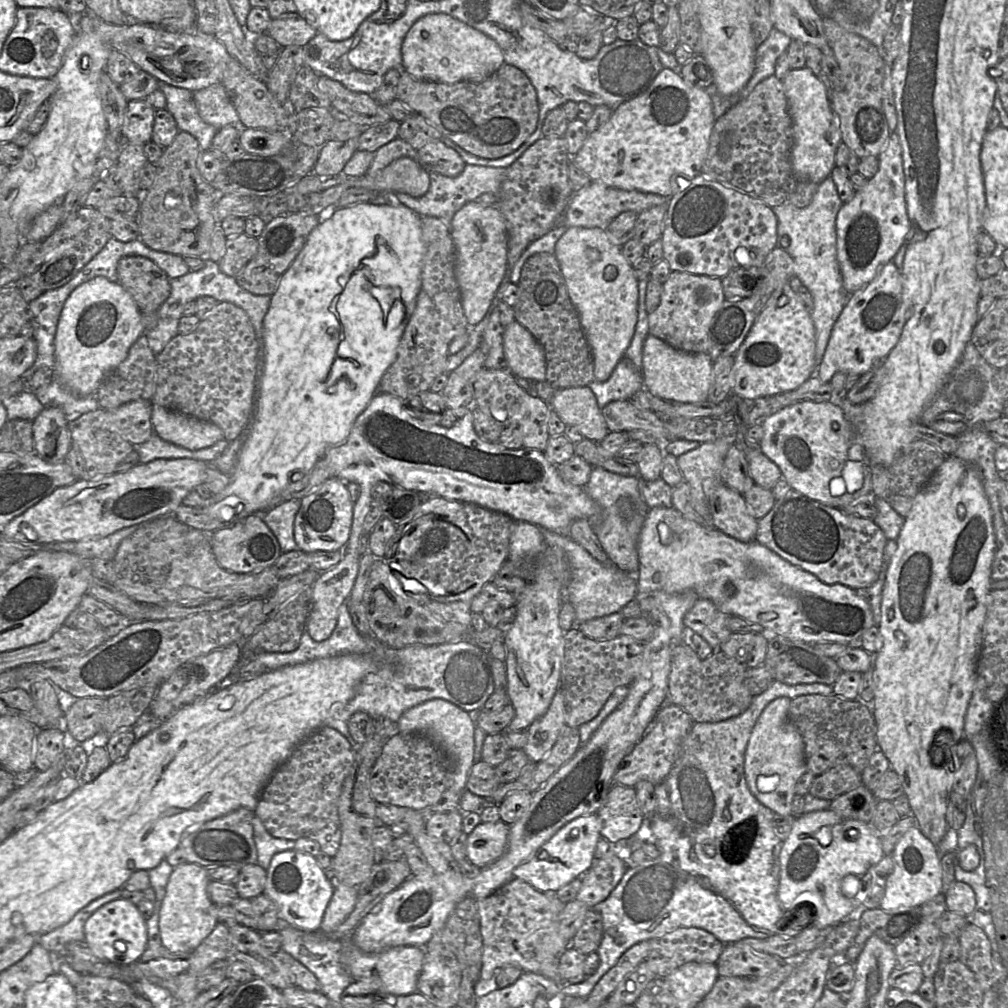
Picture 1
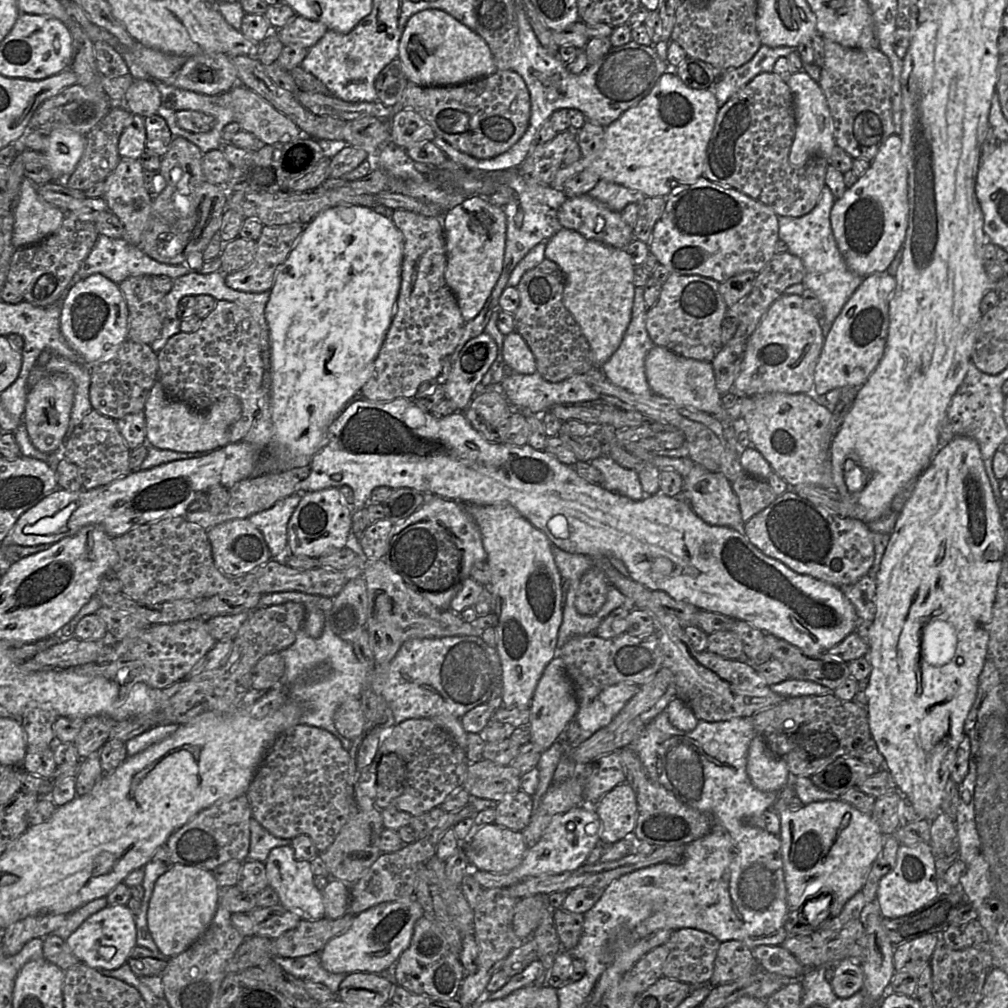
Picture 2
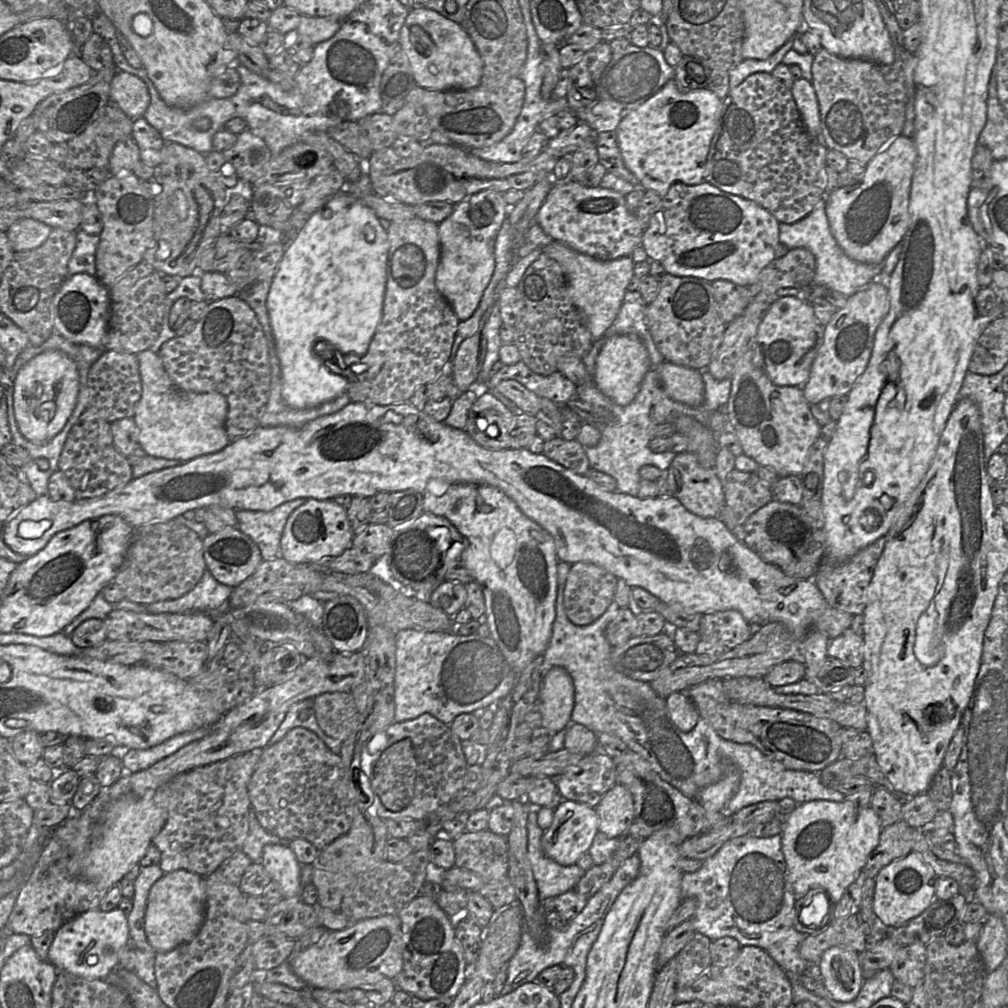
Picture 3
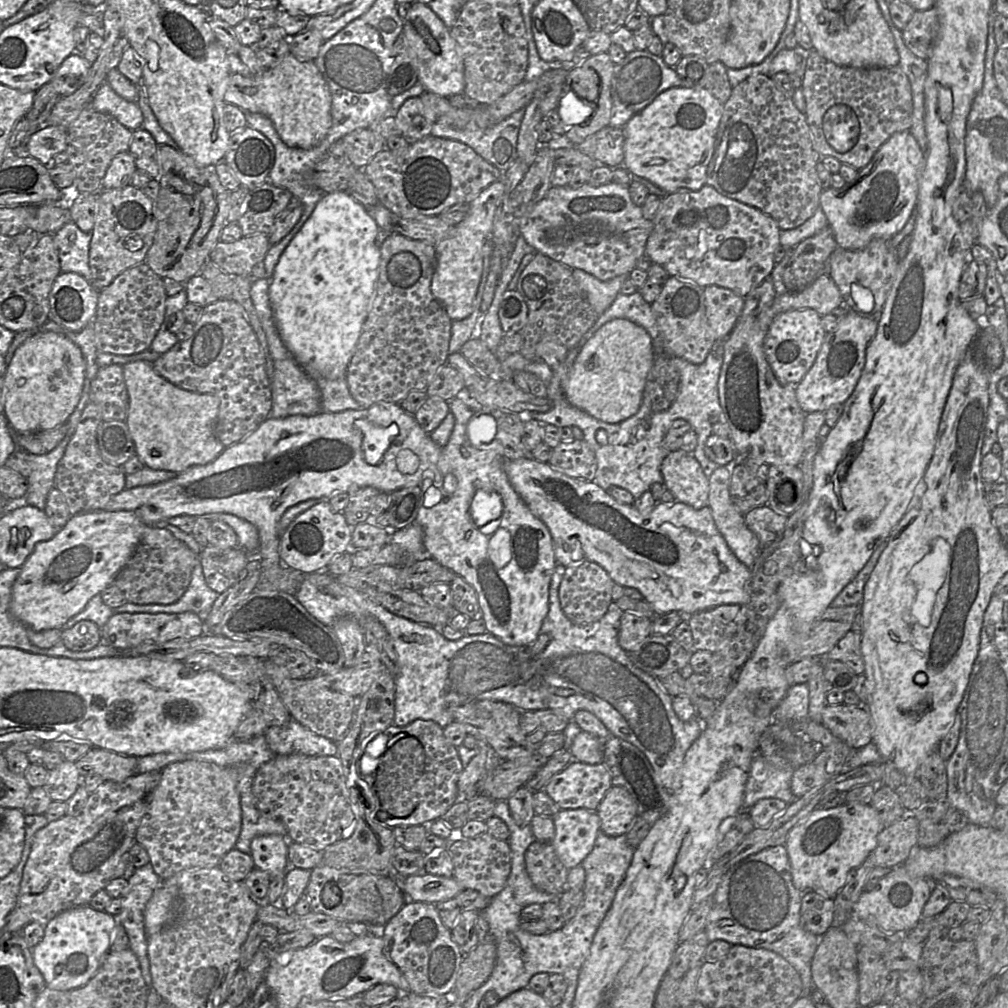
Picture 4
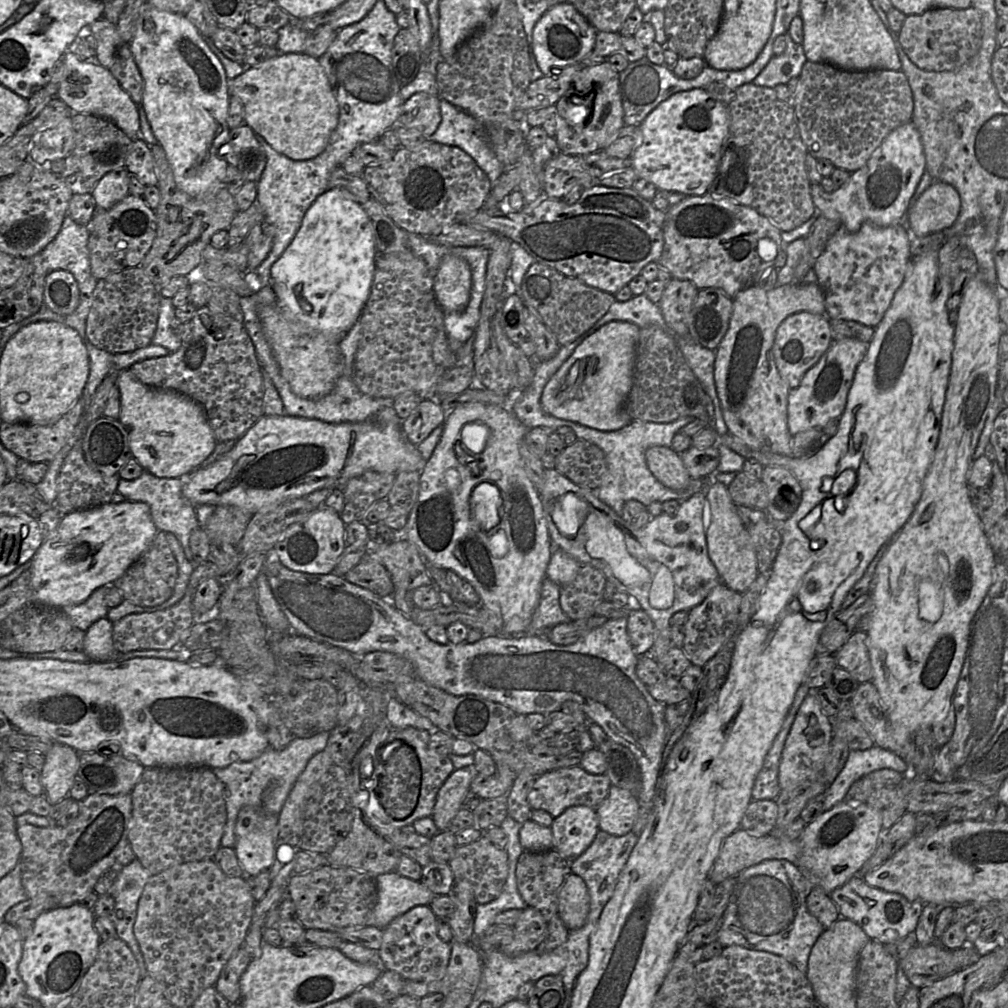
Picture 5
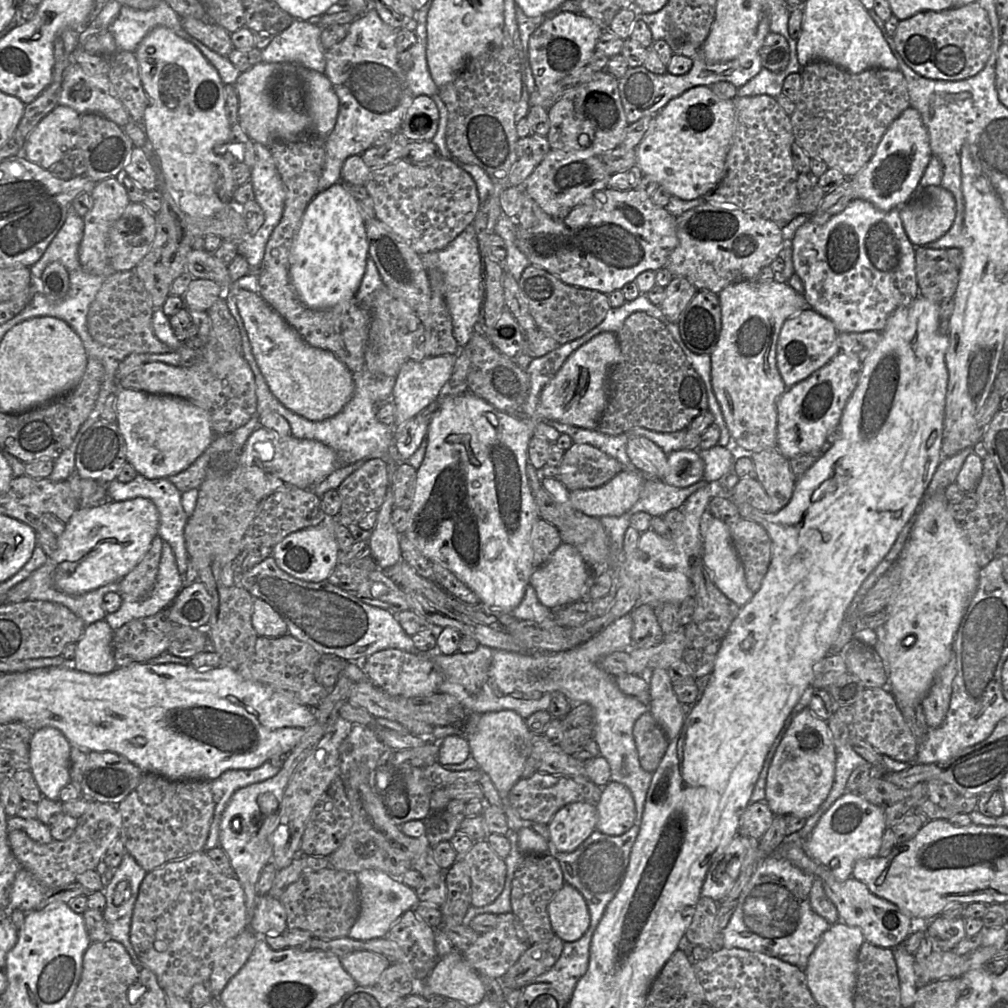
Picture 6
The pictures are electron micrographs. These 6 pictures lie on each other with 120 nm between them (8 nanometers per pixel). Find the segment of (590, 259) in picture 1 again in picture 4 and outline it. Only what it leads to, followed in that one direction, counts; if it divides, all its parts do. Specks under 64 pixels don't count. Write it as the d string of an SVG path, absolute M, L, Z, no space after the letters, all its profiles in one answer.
M572 269L572 275L600 316L615 301L623 283L629 278L629 275L620 275L607 281L601 281L581 269Z

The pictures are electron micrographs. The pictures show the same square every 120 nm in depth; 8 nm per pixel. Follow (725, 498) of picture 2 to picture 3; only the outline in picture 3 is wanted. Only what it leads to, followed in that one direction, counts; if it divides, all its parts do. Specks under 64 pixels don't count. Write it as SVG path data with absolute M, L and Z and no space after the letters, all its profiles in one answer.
M689 452L678 453L665 471L669 486L682 505L703 517L718 517L725 505L724 486L713 469L703 467Z

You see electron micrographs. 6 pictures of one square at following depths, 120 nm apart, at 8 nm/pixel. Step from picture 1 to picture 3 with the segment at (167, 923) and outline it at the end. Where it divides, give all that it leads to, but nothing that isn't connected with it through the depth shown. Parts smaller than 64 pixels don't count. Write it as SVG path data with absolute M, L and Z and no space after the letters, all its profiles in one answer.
M179 869L164 874L151 887L145 912L145 933L156 952L168 952L189 942L205 919L204 877Z

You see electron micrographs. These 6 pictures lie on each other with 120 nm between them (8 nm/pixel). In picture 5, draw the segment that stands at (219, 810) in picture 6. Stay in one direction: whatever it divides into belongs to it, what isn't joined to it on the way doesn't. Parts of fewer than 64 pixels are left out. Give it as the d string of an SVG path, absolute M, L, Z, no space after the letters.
M321 732L309 738L294 738L283 750L268 747L259 757L251 761L238 761L225 768L210 768L226 787L225 803L227 820L221 838L221 846L234 848L235 824L241 808L248 806L255 810L279 815L283 804L308 761L327 746L330 732Z

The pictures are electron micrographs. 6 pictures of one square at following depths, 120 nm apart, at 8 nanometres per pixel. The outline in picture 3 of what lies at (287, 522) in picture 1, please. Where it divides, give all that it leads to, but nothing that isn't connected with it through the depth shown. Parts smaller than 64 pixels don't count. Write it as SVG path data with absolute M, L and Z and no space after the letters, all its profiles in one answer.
M305 498L285 502L271 511L236 510L237 527L258 546L263 560L276 558L288 517Z

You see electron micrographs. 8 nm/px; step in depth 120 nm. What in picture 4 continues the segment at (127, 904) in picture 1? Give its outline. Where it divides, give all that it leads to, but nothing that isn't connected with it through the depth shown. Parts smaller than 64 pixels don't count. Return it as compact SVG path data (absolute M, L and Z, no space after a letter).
M88 905L65 910L44 926L43 939L32 948L33 961L42 973L46 987L68 991L84 986L97 972L110 950L118 919Z

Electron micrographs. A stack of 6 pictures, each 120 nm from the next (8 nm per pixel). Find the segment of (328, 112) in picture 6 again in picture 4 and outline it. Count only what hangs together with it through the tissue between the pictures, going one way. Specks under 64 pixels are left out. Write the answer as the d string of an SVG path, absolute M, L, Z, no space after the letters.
M288 54L278 65L266 68L252 76L231 74L226 92L226 104L234 104L243 111L263 114L268 117L282 141L289 147L311 149L325 138L332 124L331 94L329 86L314 61L301 61Z

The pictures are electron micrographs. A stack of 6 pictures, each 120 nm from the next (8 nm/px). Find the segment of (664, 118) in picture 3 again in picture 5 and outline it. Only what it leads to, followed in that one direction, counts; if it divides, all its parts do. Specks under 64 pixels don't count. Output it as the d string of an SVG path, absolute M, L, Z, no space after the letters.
M705 89L677 92L662 101L639 125L640 137L630 156L631 167L639 179L652 182L658 190L676 191L686 196L705 195L717 175L729 127L728 106L713 98Z

